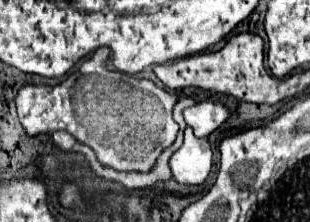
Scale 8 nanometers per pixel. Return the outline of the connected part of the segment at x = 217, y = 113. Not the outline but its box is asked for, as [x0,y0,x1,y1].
[184,102,230,138]

